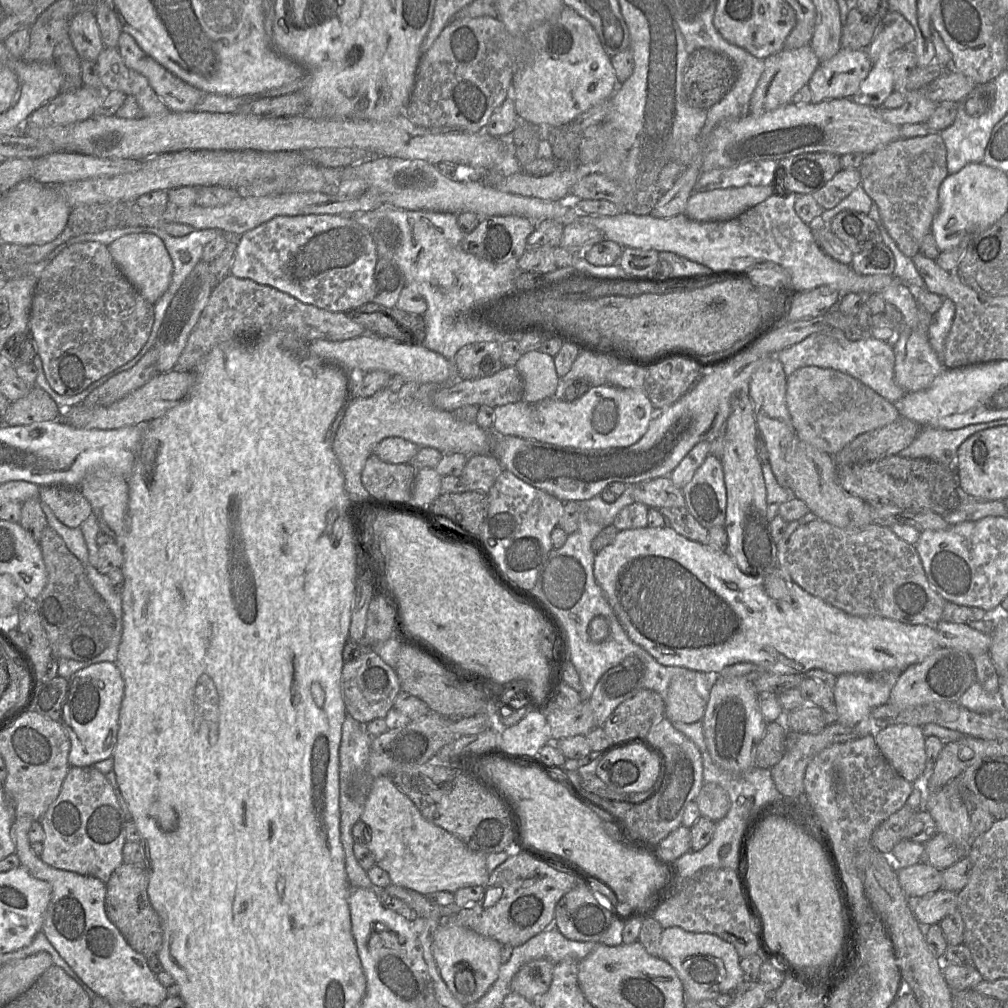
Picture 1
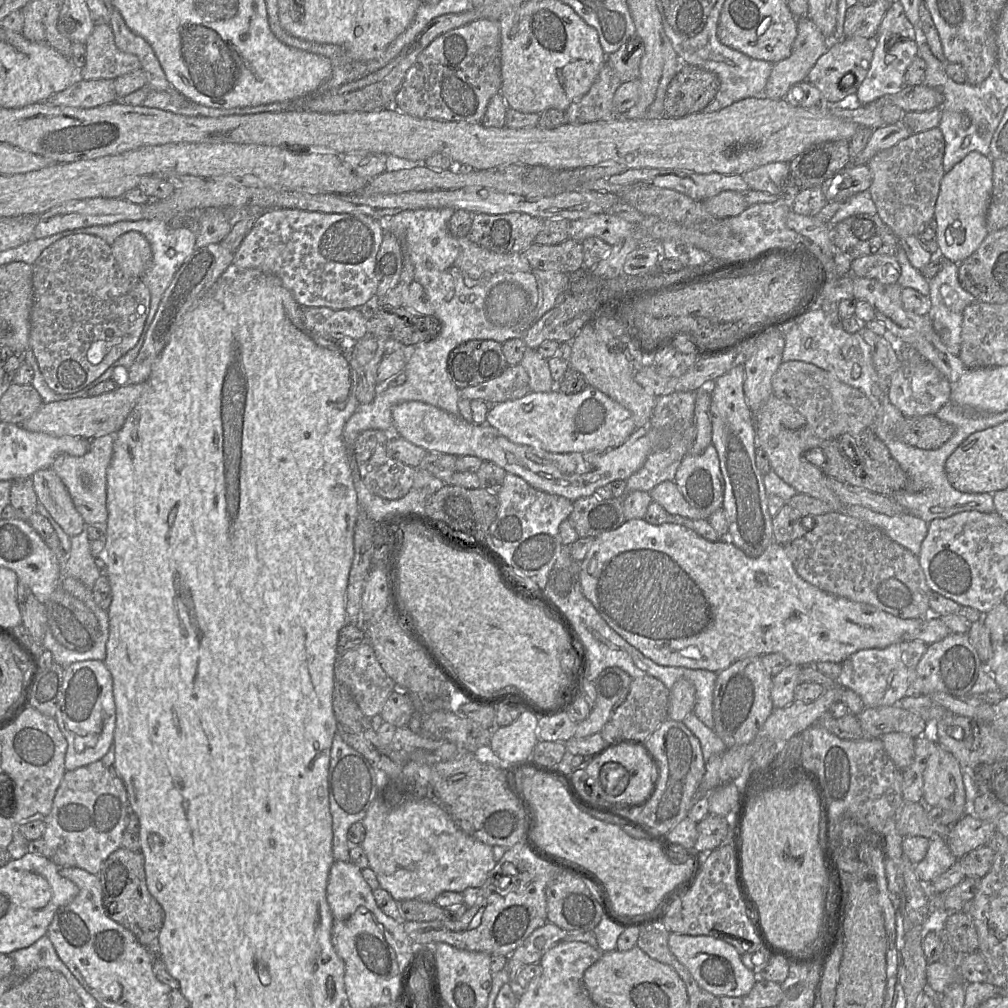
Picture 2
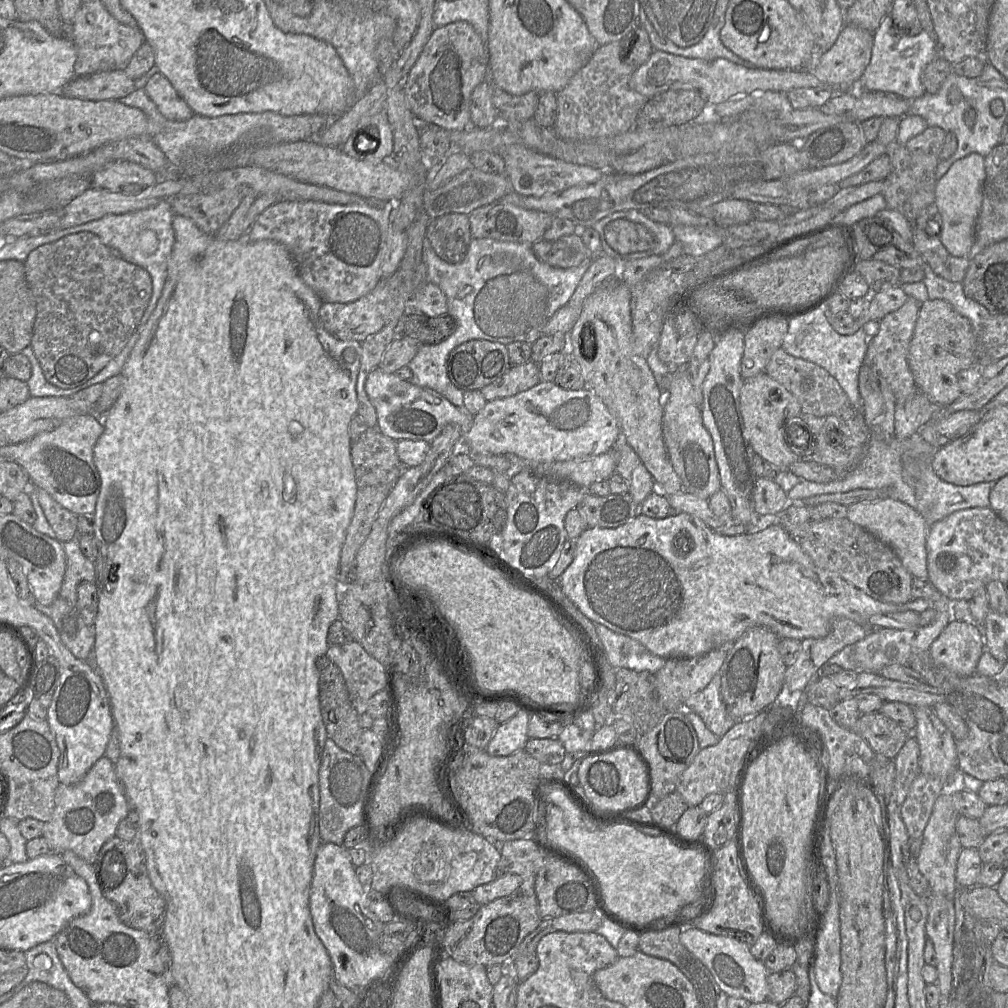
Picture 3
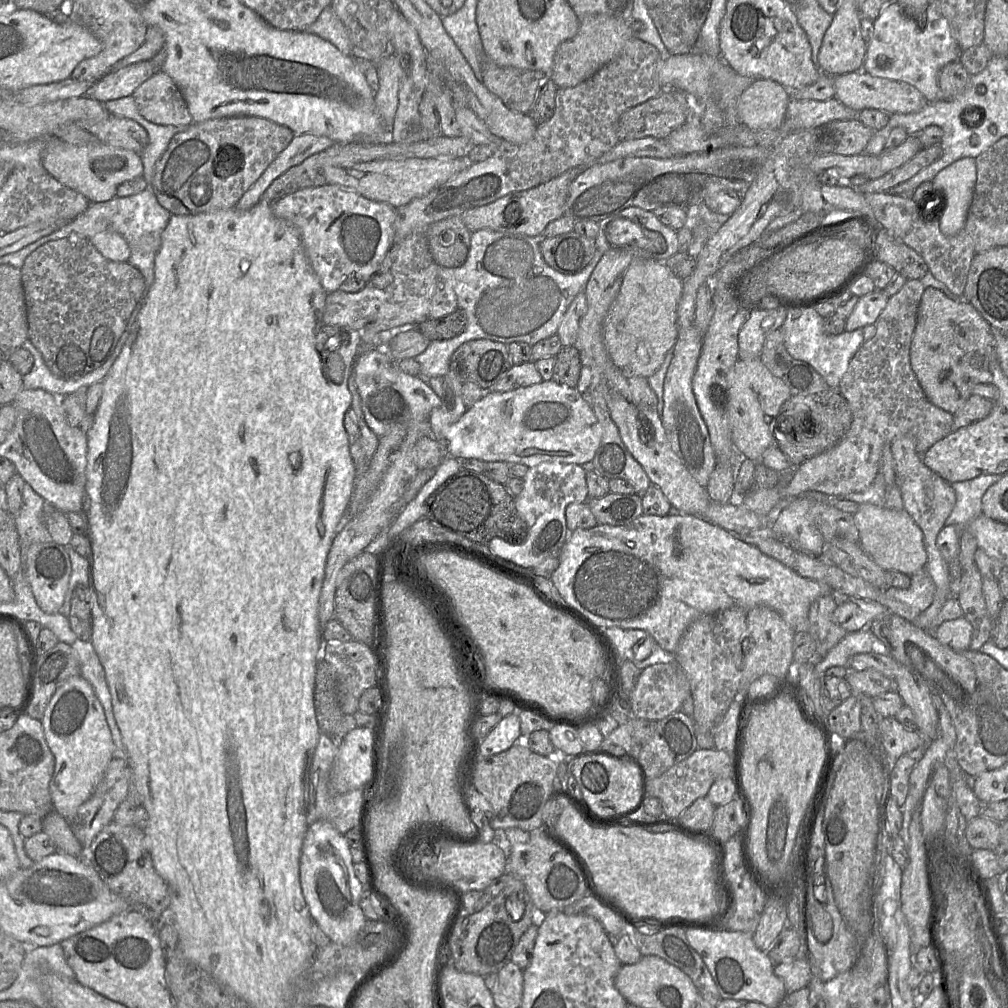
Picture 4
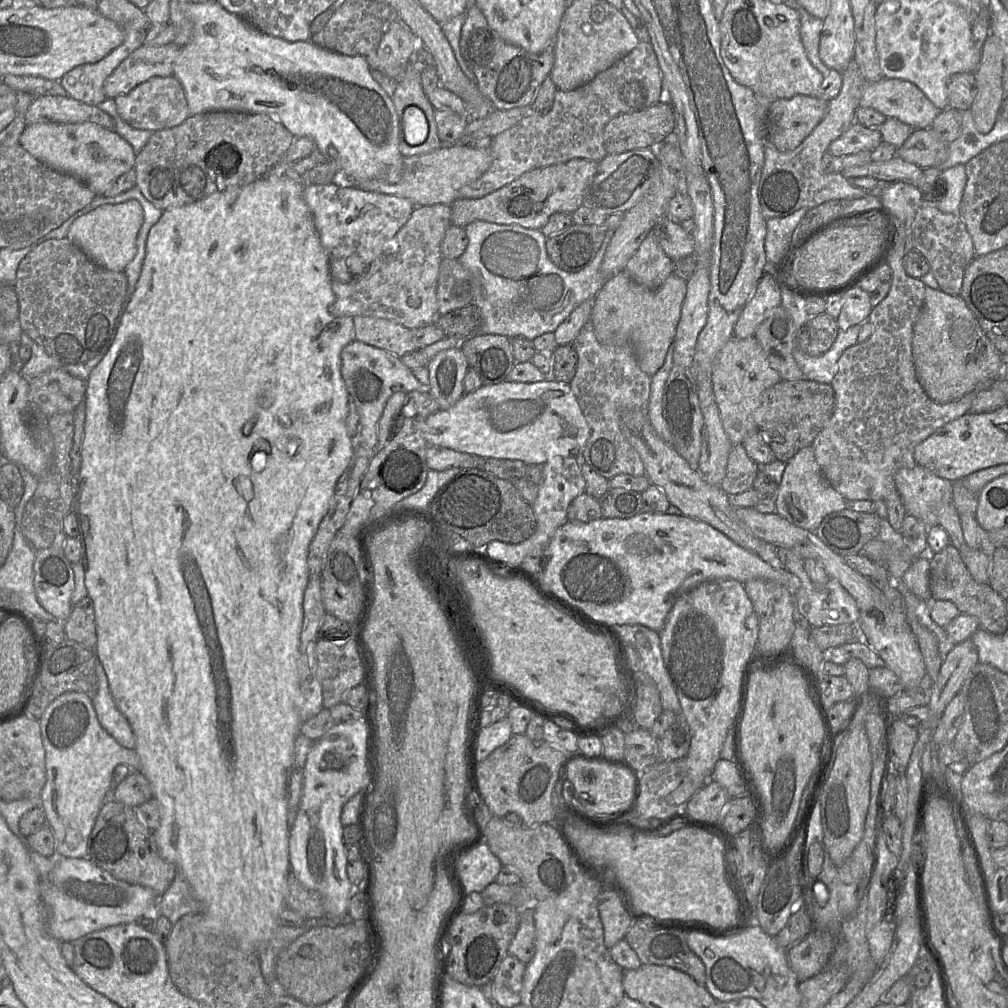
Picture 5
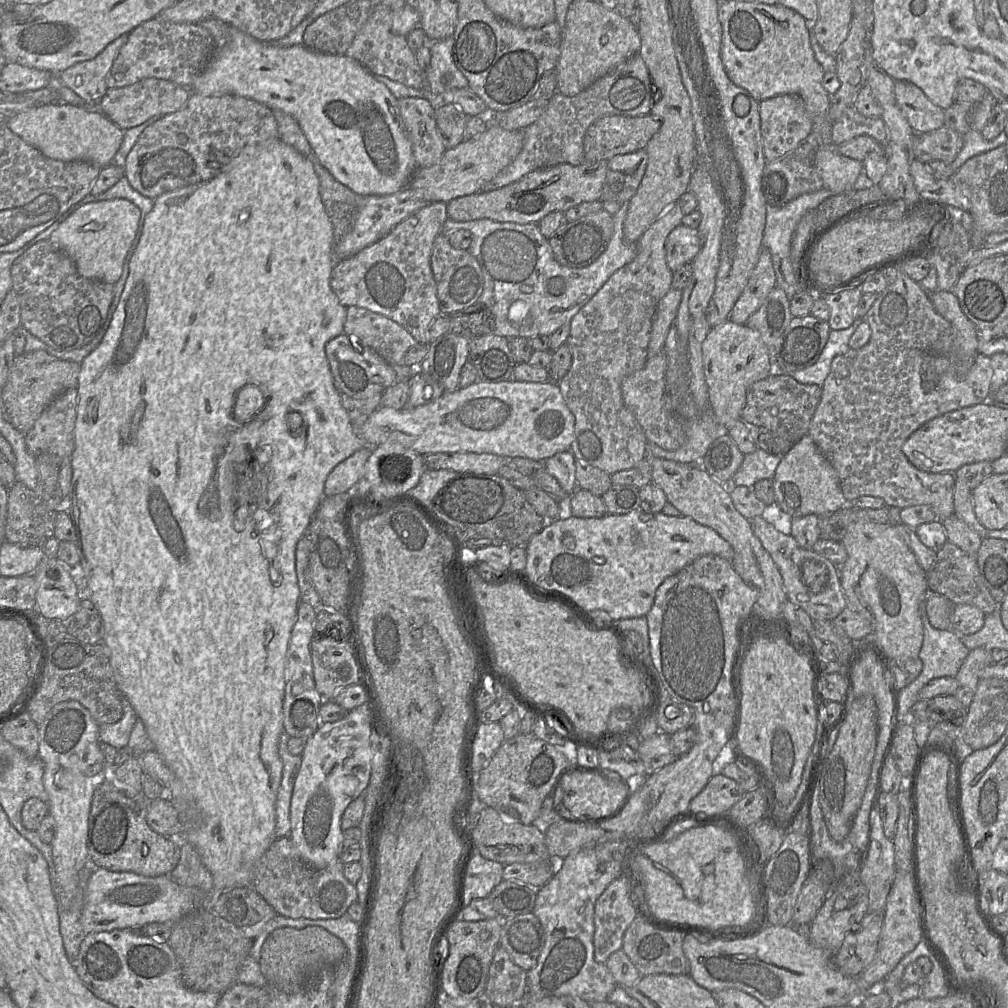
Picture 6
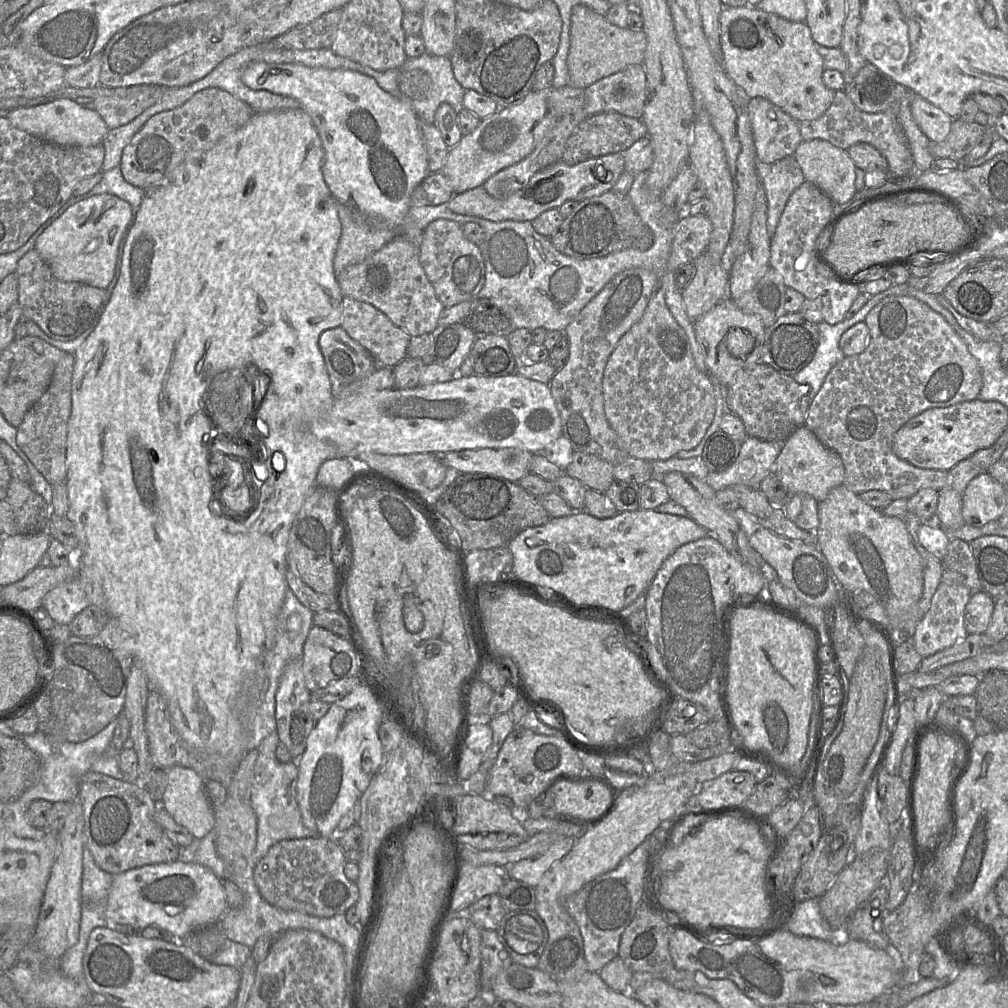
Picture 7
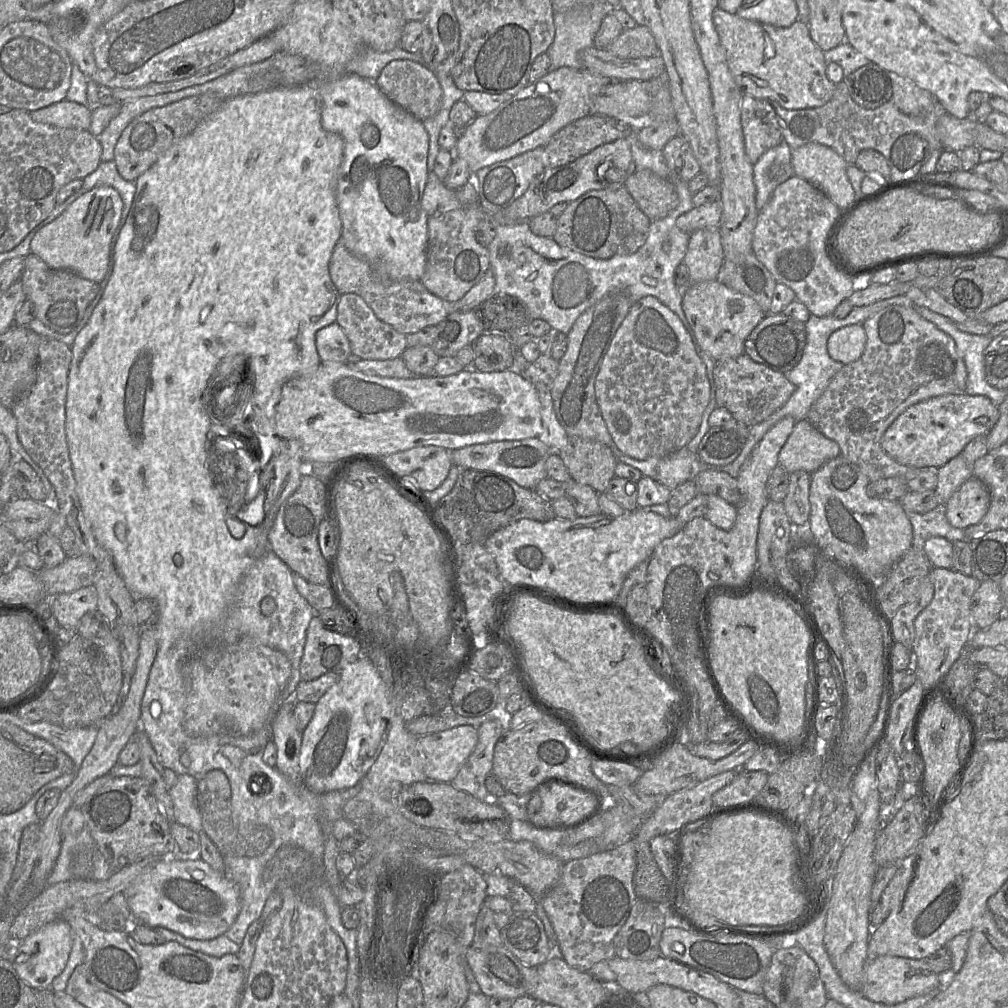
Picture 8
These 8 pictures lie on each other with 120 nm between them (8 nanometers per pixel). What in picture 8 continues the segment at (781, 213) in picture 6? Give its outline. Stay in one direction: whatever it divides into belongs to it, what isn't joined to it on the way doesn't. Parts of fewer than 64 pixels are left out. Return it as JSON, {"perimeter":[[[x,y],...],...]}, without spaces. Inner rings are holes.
{"perimeter":[[[783,140],[762,154],[753,164],[753,180],[756,188],[758,210],[770,200],[774,189],[792,177],[792,148]]]}

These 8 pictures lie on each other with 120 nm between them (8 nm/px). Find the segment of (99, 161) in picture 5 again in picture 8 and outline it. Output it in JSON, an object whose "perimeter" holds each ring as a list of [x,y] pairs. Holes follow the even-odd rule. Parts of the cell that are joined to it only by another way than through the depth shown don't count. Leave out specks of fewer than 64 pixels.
{"perimeter":[[[65,99],[45,108],[33,110],[30,116],[36,122],[62,128],[88,130],[91,124],[91,111],[86,106]]]}

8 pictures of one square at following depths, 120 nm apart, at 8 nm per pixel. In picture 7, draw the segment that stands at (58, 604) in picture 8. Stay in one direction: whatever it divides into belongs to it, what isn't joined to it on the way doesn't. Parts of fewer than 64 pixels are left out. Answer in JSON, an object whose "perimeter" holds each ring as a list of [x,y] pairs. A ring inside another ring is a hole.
{"perimeter":[[[78,578],[62,583],[43,598],[42,606],[57,624],[67,624],[90,605]]]}

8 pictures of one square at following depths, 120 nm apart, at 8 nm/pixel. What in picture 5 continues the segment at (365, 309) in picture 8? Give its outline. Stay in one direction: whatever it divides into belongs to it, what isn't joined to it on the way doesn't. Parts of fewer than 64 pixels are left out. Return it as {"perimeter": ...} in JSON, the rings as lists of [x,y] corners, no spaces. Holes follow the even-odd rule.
{"perimeter":[[[353,317],[355,339],[391,352],[399,358],[416,350],[412,330],[383,318]]]}

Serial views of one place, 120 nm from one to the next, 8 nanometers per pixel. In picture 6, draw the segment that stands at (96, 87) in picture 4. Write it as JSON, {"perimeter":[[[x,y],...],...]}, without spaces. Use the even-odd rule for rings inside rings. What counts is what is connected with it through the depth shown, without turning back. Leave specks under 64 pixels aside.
{"perimeter":[[[159,17],[150,19],[128,34],[127,42],[121,47],[107,77],[108,88],[122,88],[133,85],[144,79],[157,78],[172,81],[191,91],[191,85],[207,67],[217,45],[212,34],[198,23],[172,23]]]}

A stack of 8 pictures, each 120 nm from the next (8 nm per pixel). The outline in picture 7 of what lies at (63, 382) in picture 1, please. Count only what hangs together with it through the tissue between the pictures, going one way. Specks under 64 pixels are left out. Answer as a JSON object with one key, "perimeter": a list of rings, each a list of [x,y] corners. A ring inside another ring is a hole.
{"perimeter":[[[34,248],[18,261],[15,272],[22,315],[34,321],[48,336],[67,342],[93,331],[104,307],[105,290],[80,282],[59,280]]]}

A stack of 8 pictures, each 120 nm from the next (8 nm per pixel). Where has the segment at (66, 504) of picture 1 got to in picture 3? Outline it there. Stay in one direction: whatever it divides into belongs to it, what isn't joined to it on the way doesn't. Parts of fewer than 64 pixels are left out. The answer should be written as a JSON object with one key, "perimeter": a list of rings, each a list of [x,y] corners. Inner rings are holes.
{"perimeter":[[[34,486],[43,512],[61,543],[71,541],[77,532],[78,515],[67,510],[55,501],[44,489]]]}

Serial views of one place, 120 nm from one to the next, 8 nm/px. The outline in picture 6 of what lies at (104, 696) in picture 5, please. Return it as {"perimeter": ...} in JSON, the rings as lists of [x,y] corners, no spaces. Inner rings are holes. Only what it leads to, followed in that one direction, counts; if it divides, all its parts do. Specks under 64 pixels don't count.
{"perimeter":[[[123,699],[122,707],[123,713],[117,722],[99,726],[100,742],[117,750],[127,746],[131,731],[137,721],[135,711],[126,699]]]}

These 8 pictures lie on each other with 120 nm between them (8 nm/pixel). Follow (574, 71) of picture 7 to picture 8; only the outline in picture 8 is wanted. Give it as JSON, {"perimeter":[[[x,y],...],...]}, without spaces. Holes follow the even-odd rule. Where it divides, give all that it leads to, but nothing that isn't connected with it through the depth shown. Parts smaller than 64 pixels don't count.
{"perimeter":[[[640,25],[622,31],[605,50],[625,59],[647,58],[658,54],[653,34],[647,27]]]}

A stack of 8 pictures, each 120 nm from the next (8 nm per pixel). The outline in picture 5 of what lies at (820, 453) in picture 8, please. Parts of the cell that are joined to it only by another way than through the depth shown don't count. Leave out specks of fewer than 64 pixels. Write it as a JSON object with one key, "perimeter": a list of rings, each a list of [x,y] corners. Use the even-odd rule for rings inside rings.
{"perimeter":[[[811,446],[800,449],[786,462],[774,498],[779,516],[811,532],[816,531],[825,516],[846,508],[845,498],[823,476]]]}

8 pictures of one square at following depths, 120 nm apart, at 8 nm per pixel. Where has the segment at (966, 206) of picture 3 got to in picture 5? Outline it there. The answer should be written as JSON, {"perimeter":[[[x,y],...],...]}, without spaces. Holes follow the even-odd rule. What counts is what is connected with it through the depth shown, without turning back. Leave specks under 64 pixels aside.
{"perimeter":[[[959,164],[941,172],[937,184],[943,184],[936,206],[943,213],[958,214],[967,182],[965,165]]]}

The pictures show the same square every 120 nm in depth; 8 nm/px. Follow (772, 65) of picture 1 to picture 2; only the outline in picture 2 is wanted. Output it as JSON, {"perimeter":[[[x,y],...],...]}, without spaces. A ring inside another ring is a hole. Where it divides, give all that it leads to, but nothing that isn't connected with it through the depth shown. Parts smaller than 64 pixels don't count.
{"perimeter":[[[807,16],[797,21],[798,34],[793,43],[791,55],[775,63],[766,83],[763,95],[772,99],[784,99],[788,90],[795,84],[807,80],[807,76],[818,59],[823,56],[831,42]]]}

